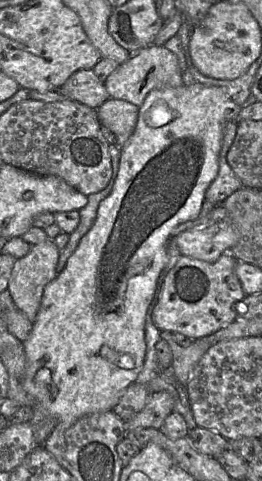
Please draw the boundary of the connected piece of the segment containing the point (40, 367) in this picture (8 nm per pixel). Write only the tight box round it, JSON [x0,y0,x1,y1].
[23,82,242,423]

